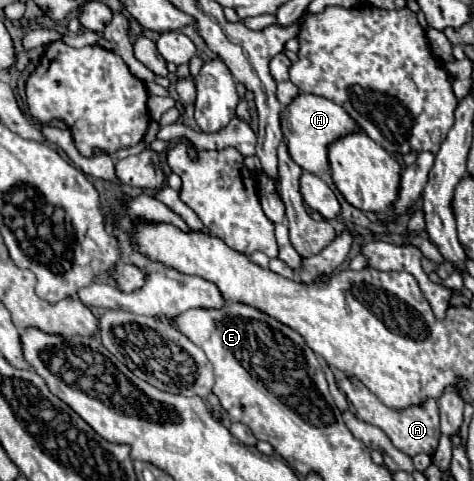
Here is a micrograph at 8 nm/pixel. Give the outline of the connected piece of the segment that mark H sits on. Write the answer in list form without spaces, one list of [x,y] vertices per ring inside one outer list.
[[[299,94],[283,112],[281,118],[281,130],[283,130],[283,138],[289,146],[289,154],[291,158],[307,172],[313,174],[321,174],[325,170],[329,170],[329,156],[327,156],[327,148],[353,132],[359,132],[359,124],[337,104],[333,104],[327,98],[319,98],[315,94]]]

